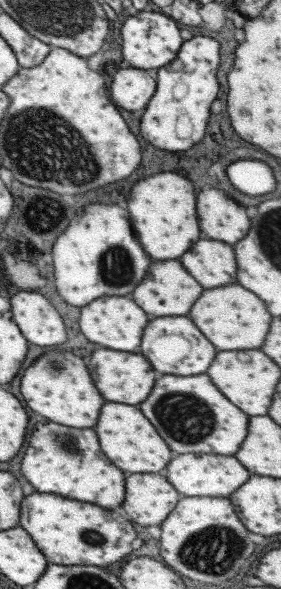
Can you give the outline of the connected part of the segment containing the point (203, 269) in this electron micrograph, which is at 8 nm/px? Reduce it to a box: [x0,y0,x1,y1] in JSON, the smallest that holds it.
[180,240,236,288]

